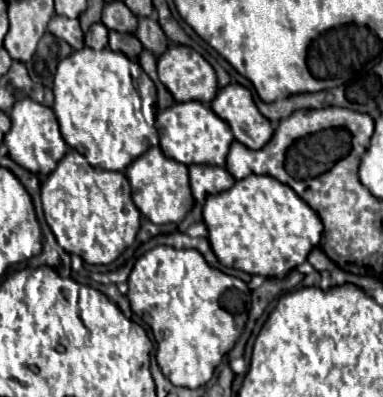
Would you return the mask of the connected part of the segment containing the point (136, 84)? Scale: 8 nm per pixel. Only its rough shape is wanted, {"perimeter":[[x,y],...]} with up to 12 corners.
{"perimeter":[[83,47],[54,75],[61,135],[125,171],[159,146],[137,61]]}

